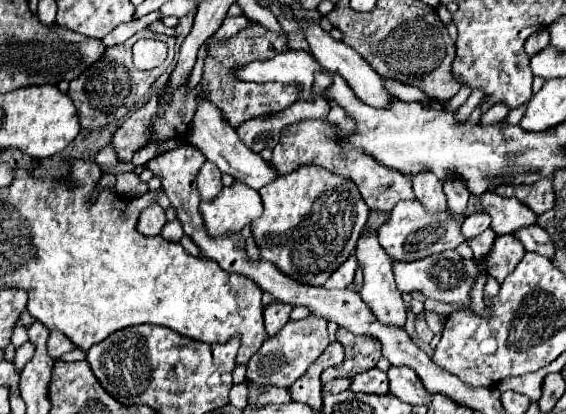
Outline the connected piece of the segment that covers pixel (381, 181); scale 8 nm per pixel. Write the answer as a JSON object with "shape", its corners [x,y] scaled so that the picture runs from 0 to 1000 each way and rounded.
{"shape":[[[546,290],[504,309],[493,348],[482,357],[482,382],[475,386],[475,396],[486,406],[489,420],[511,420],[525,406],[525,396],[557,396],[588,420],[613,425],[631,444],[645,493],[655,507],[691,507],[708,483],[733,483],[726,435],[716,420],[708,420],[698,406],[670,396],[638,357],[602,348],[599,314],[578,300],[574,290]]]}

